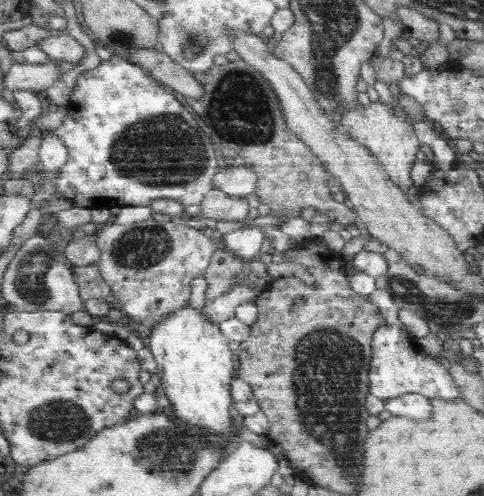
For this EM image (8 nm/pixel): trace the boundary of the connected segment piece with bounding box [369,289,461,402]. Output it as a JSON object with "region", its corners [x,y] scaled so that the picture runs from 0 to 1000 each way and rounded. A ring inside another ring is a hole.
{"region":[[[777,583],[762,603],[781,619],[791,649],[771,669],[769,722],[762,748],[764,790],[789,808],[822,804],[843,794],[868,794],[884,804],[950,810],[950,784],[938,772],[926,742],[909,724],[890,720],[862,692],[862,681],[837,663],[822,641],[818,595],[808,585]]]}

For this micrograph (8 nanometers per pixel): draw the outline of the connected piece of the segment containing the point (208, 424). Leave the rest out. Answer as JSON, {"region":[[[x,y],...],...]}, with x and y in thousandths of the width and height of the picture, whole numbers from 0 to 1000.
{"region":[[[380,621],[347,633],[337,649],[314,657],[302,698],[324,732],[331,788],[343,786],[355,827],[368,847],[390,851],[409,863],[426,863],[434,875],[471,883],[479,879],[483,851],[475,835],[475,770],[488,758],[488,730],[471,704],[471,681],[459,673],[450,653],[434,649],[415,621]]]}

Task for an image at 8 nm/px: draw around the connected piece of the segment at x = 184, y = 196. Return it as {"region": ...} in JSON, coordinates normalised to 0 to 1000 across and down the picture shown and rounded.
{"region":[[[236,109],[219,123],[211,123],[198,137],[182,141],[161,157],[157,177],[145,194],[138,212],[138,236],[128,250],[110,262],[110,268],[134,290],[143,313],[126,335],[124,351],[105,363],[110,379],[132,395],[136,401],[149,403],[151,415],[165,415],[184,421],[233,421],[242,423],[252,415],[289,415],[306,413],[324,399],[355,399],[372,405],[382,413],[415,411],[419,399],[440,379],[440,359],[450,351],[455,335],[446,329],[442,304],[448,296],[424,266],[409,254],[403,242],[403,232],[384,222],[351,177],[337,173],[337,167],[322,163],[316,153],[310,153],[298,139],[291,139],[281,127],[273,127],[262,117],[248,115]]]}

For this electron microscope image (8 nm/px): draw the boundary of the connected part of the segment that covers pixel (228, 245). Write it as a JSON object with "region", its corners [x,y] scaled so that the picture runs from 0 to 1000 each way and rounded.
{"region":[[[508,456],[459,476],[465,504],[500,524],[525,524],[545,506],[550,472],[537,458]]]}

